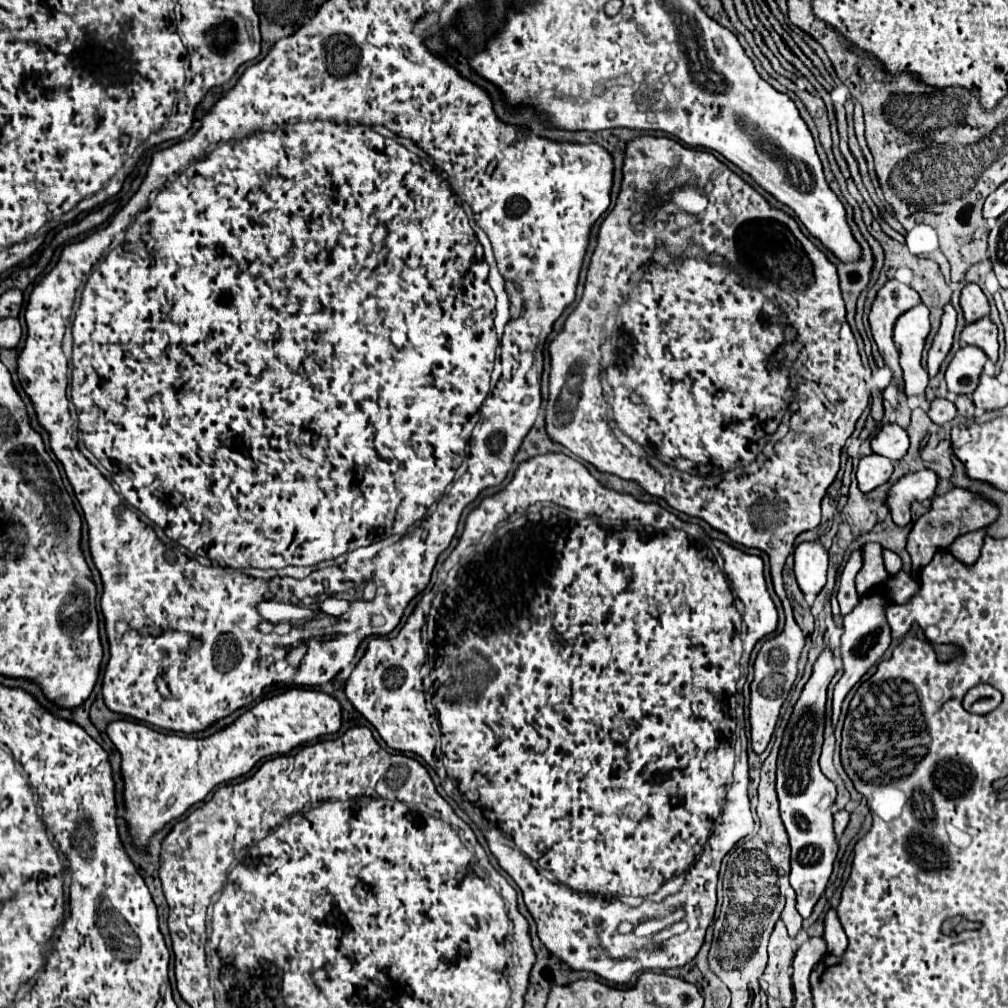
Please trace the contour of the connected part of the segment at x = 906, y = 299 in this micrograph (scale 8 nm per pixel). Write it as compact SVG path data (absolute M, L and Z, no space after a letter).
M888 280L880 290L870 310L870 330L878 344L878 350L886 362L886 366L894 372L894 376L902 382L902 368L898 364L898 350L892 340L892 328L898 316L914 306L918 306L922 300L918 292L906 284L900 284L898 280Z

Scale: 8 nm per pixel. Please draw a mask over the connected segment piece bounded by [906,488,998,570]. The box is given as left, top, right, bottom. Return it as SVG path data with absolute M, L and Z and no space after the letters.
M952 488L950 492L942 494L942 496L934 496L932 500L932 508L930 512L926 512L924 516L920 516L908 536L908 544L906 550L912 558L912 566L914 570L924 568L926 564L930 564L934 552L938 550L946 550L958 536L980 530L988 524L992 524L998 518L998 508L986 500L982 500L980 496L968 492L968 490L960 490L960 488Z

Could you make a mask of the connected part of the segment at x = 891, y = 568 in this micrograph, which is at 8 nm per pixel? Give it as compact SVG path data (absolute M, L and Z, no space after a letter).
M884 550L884 566L886 566L886 572L892 576L894 572L898 572L902 568L902 560L898 558L898 554Z

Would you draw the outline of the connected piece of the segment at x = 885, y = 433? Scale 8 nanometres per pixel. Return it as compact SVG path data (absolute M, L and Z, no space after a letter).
M884 424L872 438L872 450L890 460L900 460L908 452L908 434L898 424Z

